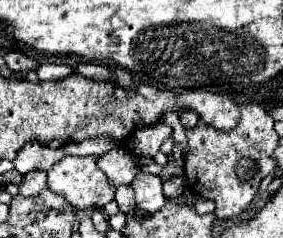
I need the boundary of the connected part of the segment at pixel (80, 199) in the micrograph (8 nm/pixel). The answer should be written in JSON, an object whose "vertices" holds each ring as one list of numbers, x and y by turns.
{"vertices":[[63,157,49,169,47,187,63,195,77,211,105,207,113,201,115,185,97,167,99,157]]}

